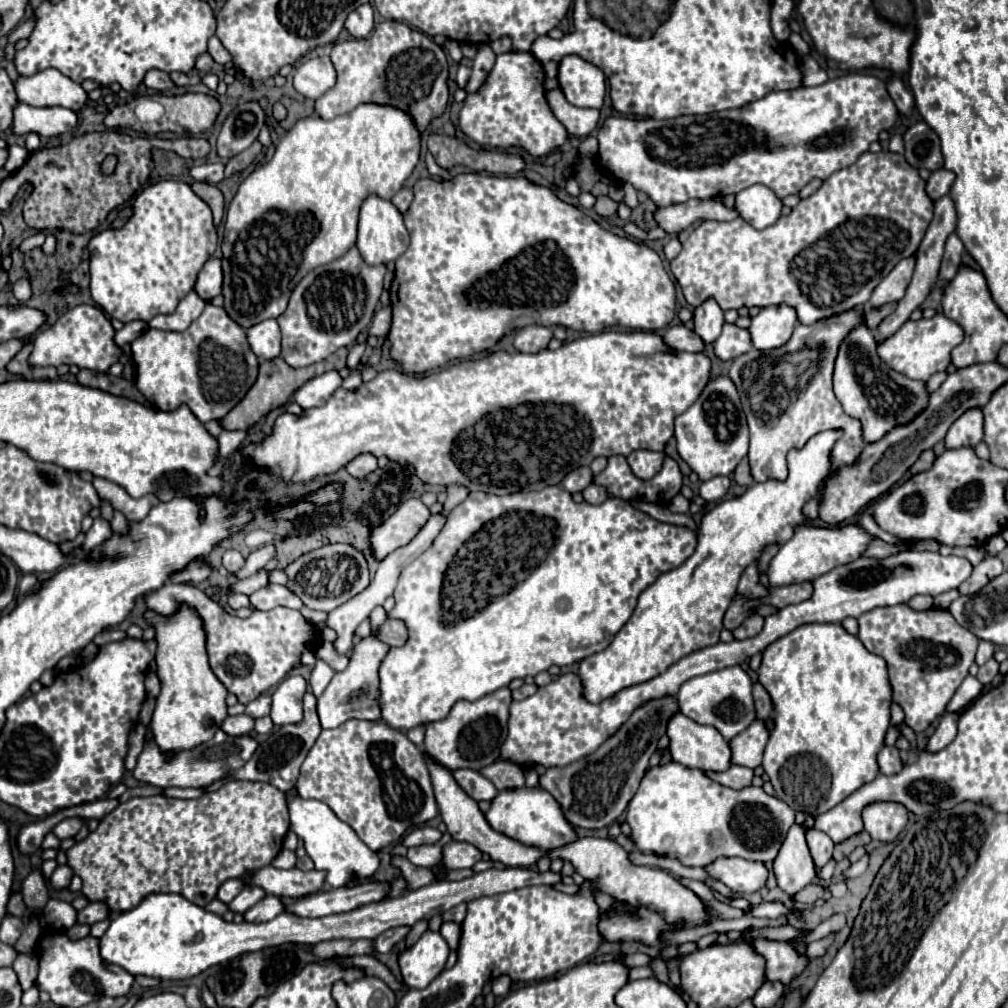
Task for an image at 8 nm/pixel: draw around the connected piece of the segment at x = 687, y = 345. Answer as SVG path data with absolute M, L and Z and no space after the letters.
M684 325L664 329L662 339L664 339L666 347L670 347L672 351L702 351L702 347L704 347L700 337L696 337L696 333L686 329Z

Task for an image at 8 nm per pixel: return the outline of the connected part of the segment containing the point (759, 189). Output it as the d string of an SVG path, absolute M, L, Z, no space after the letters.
M752 185L736 195L736 209L754 229L766 229L780 219L782 201L766 185Z

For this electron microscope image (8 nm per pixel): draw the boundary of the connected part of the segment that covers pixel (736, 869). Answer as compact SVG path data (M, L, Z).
M718 857L704 867L708 875L722 881L726 887L738 895L748 895L758 891L768 877L768 871L758 861L748 861L742 857Z

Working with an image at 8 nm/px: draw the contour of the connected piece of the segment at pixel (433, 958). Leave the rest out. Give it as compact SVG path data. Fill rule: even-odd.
M426 931L416 945L398 953L402 979L412 989L424 989L446 965L448 945L436 931Z

